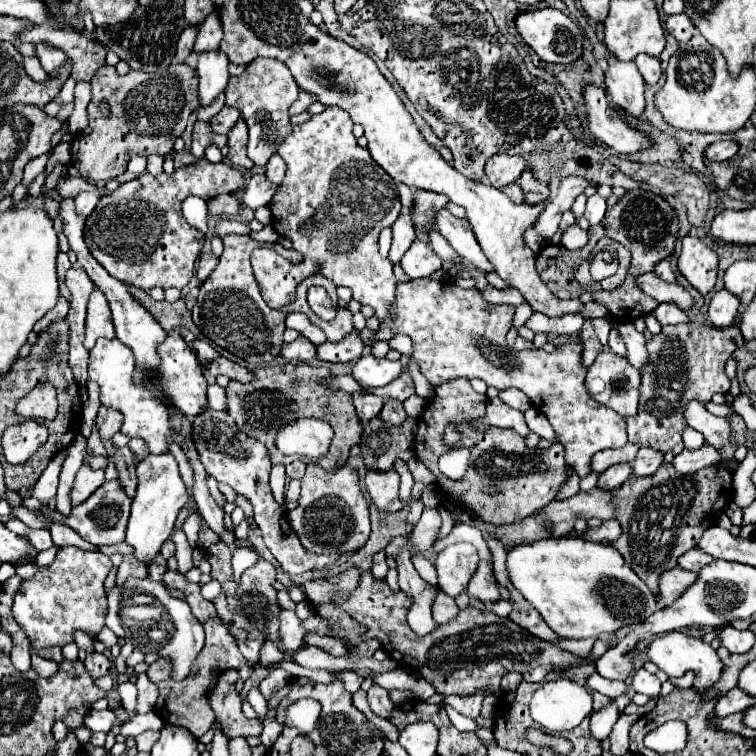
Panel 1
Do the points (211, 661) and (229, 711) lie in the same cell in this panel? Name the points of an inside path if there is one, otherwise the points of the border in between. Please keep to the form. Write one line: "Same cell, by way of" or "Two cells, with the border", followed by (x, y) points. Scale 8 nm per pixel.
Two cells, with the border (217, 678), (218, 675), (222, 673), (222, 671), (228, 669), (237, 669), (238, 673), (240, 673), (241, 678)

